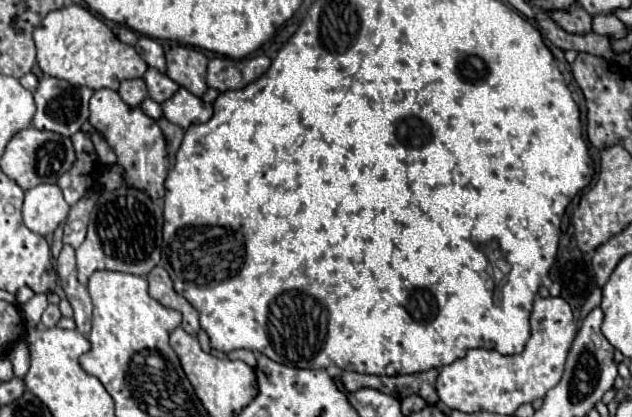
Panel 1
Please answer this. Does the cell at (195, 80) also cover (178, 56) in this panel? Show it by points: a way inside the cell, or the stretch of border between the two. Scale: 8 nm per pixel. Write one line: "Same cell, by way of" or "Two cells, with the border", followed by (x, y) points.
Same cell, by way of (187, 71)

